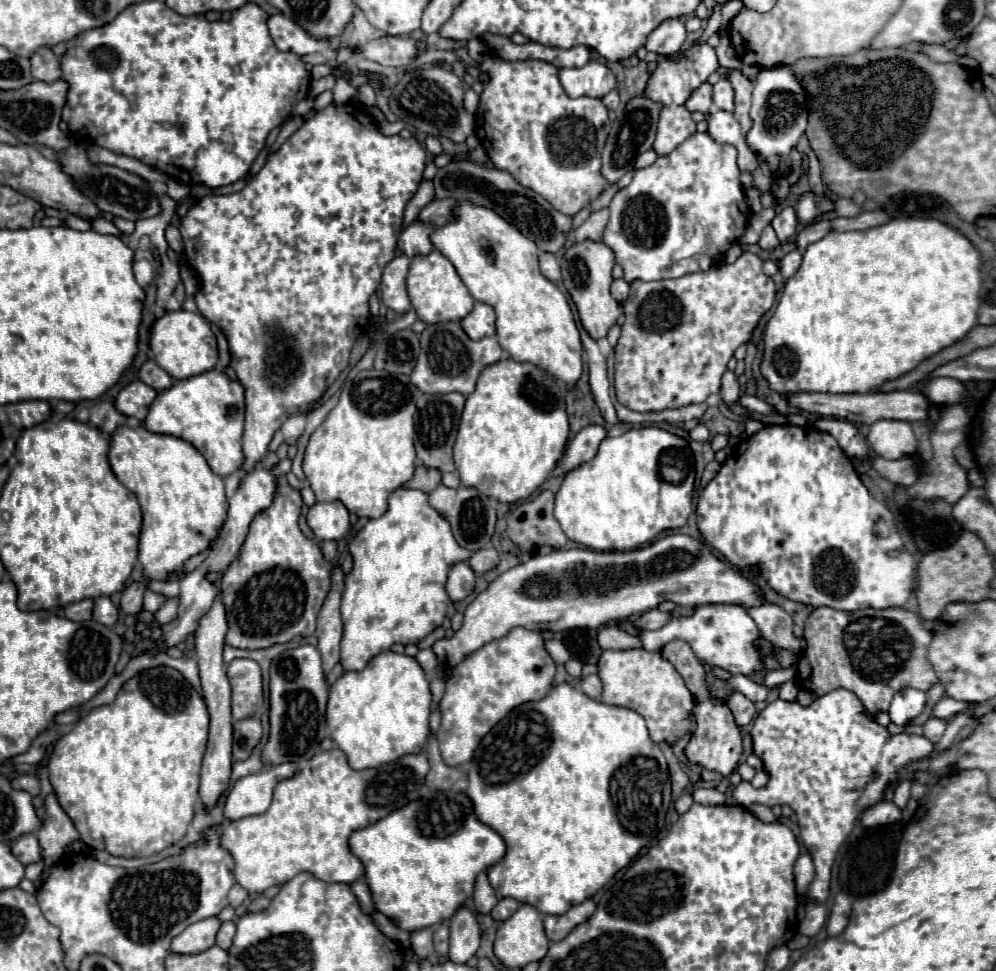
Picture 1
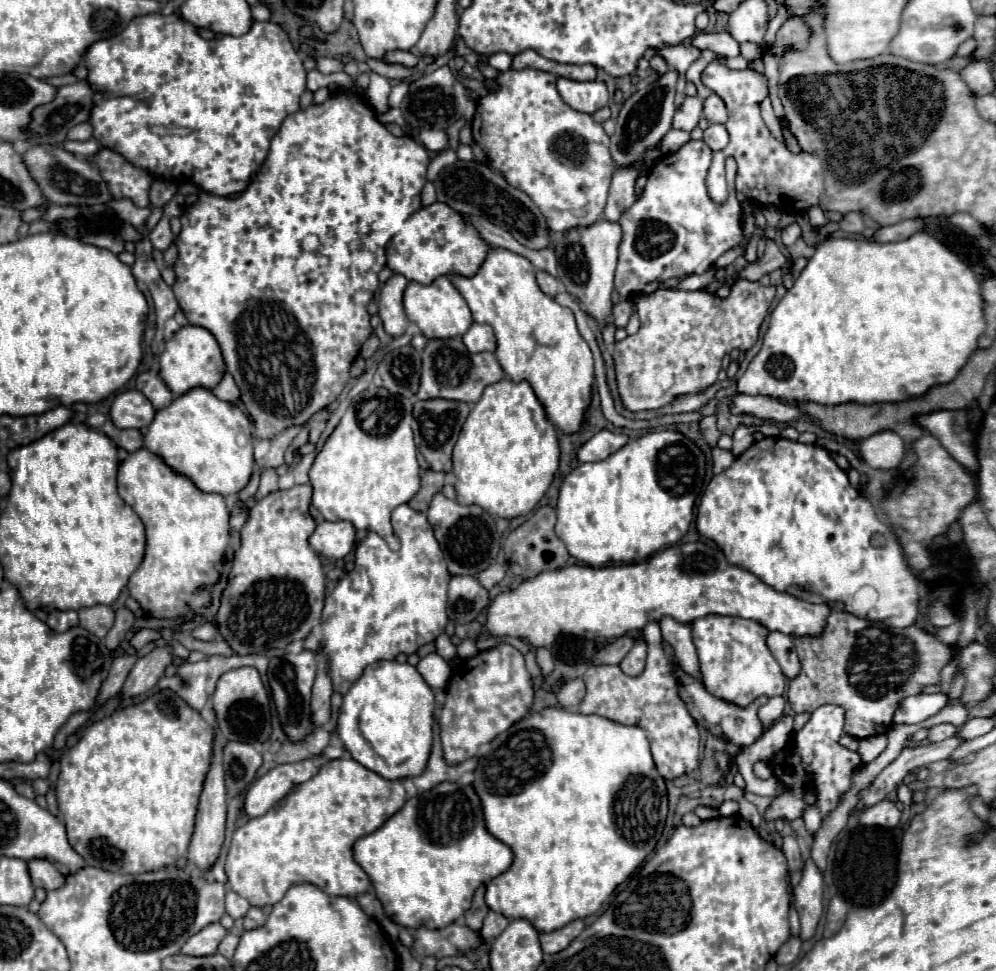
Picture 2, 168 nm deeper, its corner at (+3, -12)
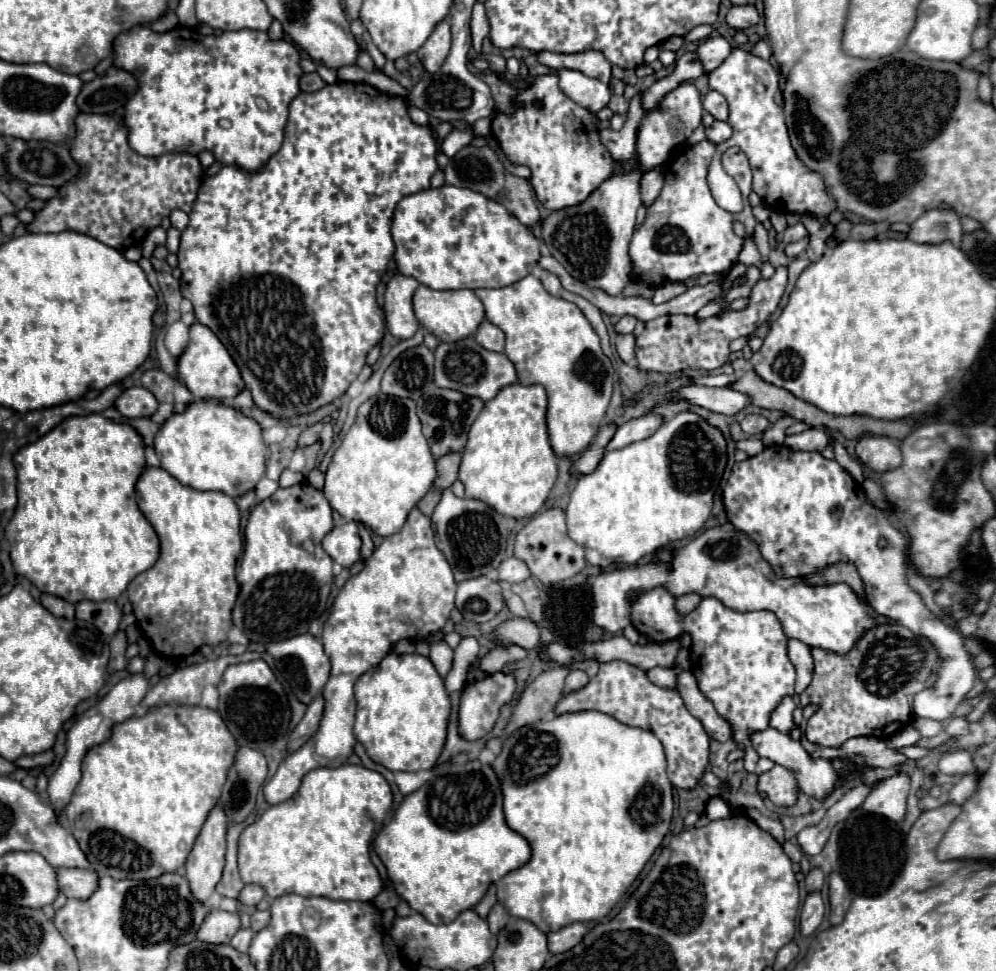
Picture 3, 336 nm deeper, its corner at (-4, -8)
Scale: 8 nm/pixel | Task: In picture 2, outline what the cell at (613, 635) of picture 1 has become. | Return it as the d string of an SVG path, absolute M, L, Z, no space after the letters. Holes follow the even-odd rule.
M640 639L634 649L622 659L620 669L626 675L640 675L644 671L644 661L646 661L646 643Z

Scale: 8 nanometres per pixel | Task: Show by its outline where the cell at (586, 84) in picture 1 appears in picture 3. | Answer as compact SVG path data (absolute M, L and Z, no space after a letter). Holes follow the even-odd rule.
M571 69L559 71L557 77L559 77L559 89L571 101L589 109L591 113L597 113L599 109L603 109L609 103L611 91L599 79L591 79L591 77L583 75L581 71L571 71Z

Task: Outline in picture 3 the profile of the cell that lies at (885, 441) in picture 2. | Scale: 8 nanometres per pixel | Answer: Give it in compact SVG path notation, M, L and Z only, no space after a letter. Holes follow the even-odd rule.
M861 437L855 445L859 461L879 473L901 465L901 451L889 437Z

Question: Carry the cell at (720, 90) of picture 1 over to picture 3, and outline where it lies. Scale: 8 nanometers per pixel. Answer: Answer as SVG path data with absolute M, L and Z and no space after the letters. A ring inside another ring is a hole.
M709 91L705 97L703 97L703 109L707 111L707 113L711 113L715 119L719 119L719 121L727 121L727 115L729 115L729 111L727 111L727 101L725 101L725 97L721 95L721 93L717 93L717 91Z

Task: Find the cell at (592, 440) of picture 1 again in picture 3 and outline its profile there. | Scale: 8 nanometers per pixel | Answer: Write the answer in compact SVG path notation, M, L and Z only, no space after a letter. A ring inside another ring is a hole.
M651 413L651 415L643 415L639 419L631 419L627 423L623 423L615 437L611 439L611 443L607 445L607 449L621 449L629 443L635 443L635 441L641 441L641 439L647 439L651 437L659 427L663 425L663 417L657 415L657 413Z

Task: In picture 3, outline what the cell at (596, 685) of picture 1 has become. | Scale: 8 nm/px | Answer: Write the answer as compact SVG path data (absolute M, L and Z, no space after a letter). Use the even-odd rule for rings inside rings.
M571 669L569 675L567 675L567 679L565 679L565 689L563 689L563 691L565 691L565 693L577 691L577 689L585 687L587 681L589 681L589 677L587 677L587 673L585 673L583 669Z

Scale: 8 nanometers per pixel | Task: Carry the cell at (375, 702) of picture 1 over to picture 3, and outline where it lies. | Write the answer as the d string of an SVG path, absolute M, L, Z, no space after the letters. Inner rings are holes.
M389 653L377 667L363 673L355 683L355 727L353 733L357 741L365 747L367 755L375 759L375 763L387 767L389 771L423 771L433 769L447 739L447 723L451 715L451 701L445 691L443 679L433 667L433 663L419 655L397 655Z

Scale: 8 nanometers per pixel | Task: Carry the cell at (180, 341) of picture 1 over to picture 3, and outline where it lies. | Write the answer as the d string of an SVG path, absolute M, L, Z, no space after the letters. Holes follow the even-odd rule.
M193 323L191 325L191 343L185 349L185 353L179 357L179 377L185 381L187 389L193 393L197 399L233 399L245 389L245 383L239 375L239 367L235 367L235 361L231 359L229 351L219 343L217 335L201 325Z

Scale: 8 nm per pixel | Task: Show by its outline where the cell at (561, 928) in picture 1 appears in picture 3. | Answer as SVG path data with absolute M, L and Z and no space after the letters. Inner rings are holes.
M573 923L569 927L563 927L563 929L555 931L555 933L549 933L547 935L547 939L549 939L549 951L553 955L569 951L571 947L575 947L583 939L585 933L587 933L587 925L583 925L583 923Z

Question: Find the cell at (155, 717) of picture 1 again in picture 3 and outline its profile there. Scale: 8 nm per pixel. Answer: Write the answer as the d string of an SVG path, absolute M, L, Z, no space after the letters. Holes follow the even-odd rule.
M165 705L151 709L145 717L131 717L115 725L113 735L105 743L87 751L83 779L65 809L67 825L91 869L113 879L135 881L155 879L181 869L209 811L219 801L237 749L235 737L227 731L221 715L199 705Z

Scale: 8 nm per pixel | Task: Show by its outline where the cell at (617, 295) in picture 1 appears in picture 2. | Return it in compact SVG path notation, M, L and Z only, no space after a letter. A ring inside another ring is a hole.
M620 301L614 305L614 325L616 327L626 327L628 317L632 313L632 303L630 301Z

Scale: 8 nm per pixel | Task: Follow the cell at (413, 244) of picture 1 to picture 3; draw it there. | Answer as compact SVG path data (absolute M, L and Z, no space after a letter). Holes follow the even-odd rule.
M441 185L437 189L429 187L415 195L407 195L399 201L399 211L393 219L393 241L395 241L395 261L403 275L415 277L421 285L435 291L445 289L495 289L517 283L519 279L531 275L541 259L541 241L533 231L519 223L501 203L479 195L479 191L467 191L467 187Z

